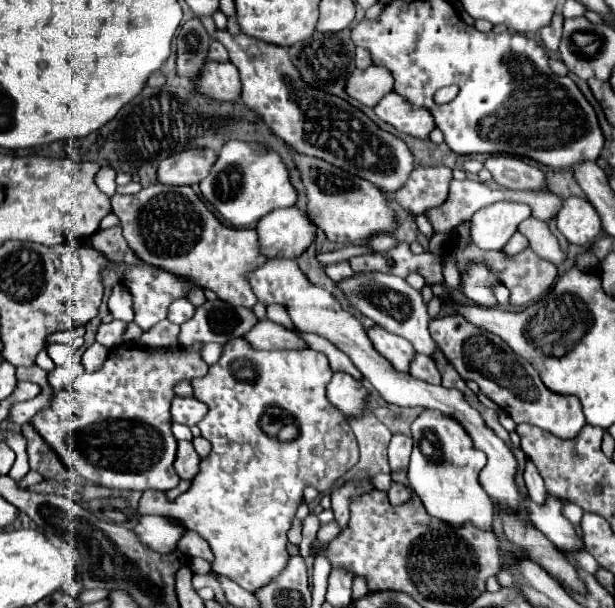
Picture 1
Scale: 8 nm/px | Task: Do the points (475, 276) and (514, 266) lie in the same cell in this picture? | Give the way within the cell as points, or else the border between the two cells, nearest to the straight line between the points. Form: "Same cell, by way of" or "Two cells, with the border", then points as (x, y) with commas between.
Two cells, with the border (461, 274), (464, 274), (473, 264), (482, 264), (489, 267), (489, 270), (500, 280), (500, 284)

